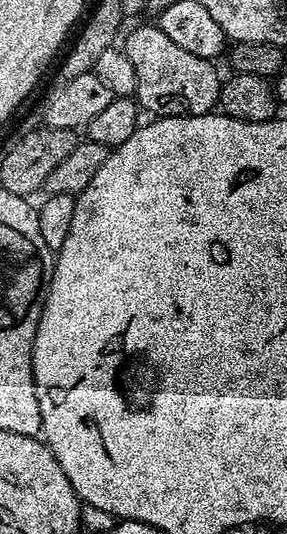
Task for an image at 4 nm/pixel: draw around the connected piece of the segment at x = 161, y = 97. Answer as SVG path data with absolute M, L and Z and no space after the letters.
M159 25L140 26L128 34L122 52L134 64L138 76L135 101L141 107L148 106L149 115L171 116L174 114L210 114L217 109L220 100L222 77L213 63L170 40Z

